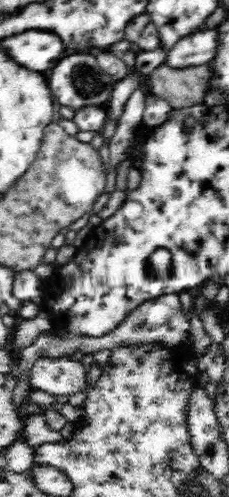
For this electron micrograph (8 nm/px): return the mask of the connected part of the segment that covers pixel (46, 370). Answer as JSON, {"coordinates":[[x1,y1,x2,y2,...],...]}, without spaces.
{"coordinates":[[68,356,40,357,31,366,28,378,33,388,54,396,69,396,92,387,86,381,86,367]]}

